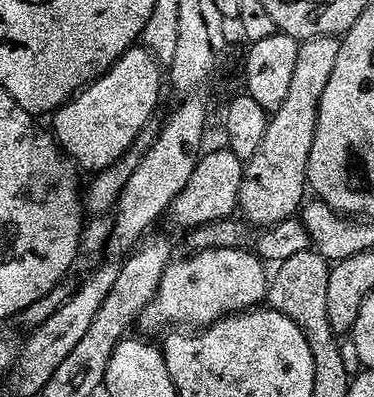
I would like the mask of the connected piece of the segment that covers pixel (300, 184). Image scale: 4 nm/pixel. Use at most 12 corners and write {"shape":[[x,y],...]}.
{"shape":[[300,42],[287,96],[244,162],[250,226],[306,200],[317,108],[340,46]]}

